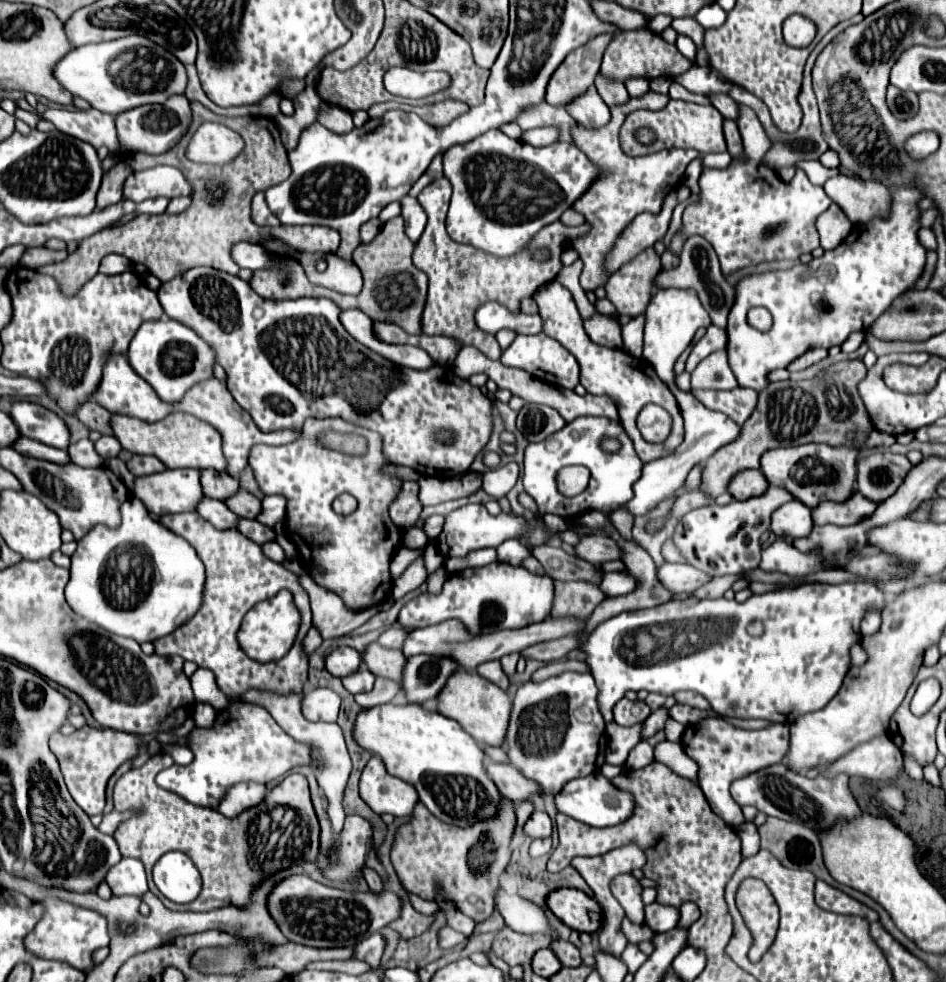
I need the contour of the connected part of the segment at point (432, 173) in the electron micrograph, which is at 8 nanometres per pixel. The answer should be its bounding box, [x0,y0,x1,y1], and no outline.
[409,154,443,196]

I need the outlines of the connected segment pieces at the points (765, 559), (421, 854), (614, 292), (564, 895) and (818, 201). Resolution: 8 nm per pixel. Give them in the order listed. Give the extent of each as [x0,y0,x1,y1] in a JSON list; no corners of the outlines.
[[759,540,823,578],[391,796,515,922],[607,248,659,314],[545,888,603,934],[669,104,831,274]]

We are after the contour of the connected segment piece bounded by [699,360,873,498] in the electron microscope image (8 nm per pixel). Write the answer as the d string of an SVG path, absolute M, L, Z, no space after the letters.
M841 360L831 364L825 372L815 376L813 380L801 380L801 382L771 382L765 392L757 392L757 408L753 410L753 416L743 424L741 436L719 448L707 462L705 470L701 474L699 488L705 488L709 496L717 498L719 494L727 492L727 484L731 478L747 468L759 468L761 456L771 448L781 446L797 446L797 444L809 444L809 442L825 442L831 446L847 444L845 434L849 430L857 430L863 436L857 438L857 446L867 440L869 428L873 428L865 406L861 402L861 396L857 392L859 380L867 374L867 368L861 360Z

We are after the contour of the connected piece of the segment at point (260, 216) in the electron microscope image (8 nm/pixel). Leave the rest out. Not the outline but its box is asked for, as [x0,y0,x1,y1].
[251,192,281,226]

